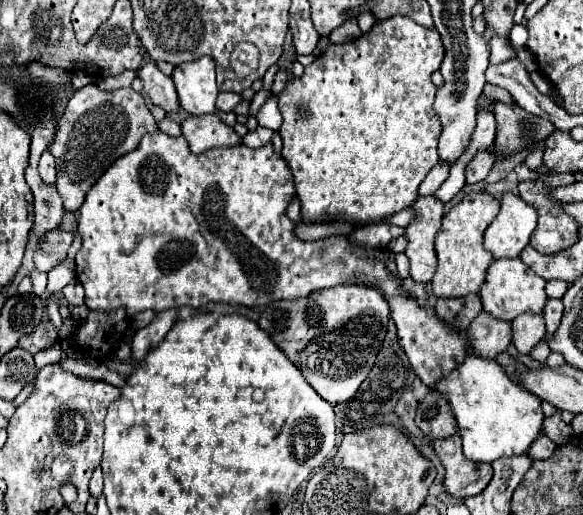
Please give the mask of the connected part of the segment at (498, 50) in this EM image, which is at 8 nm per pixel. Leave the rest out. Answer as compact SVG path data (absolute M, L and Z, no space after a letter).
M489 43L489 49L491 49L491 63L501 63L501 61L507 61L511 55L515 55L515 49L511 49L509 45L491 45Z

